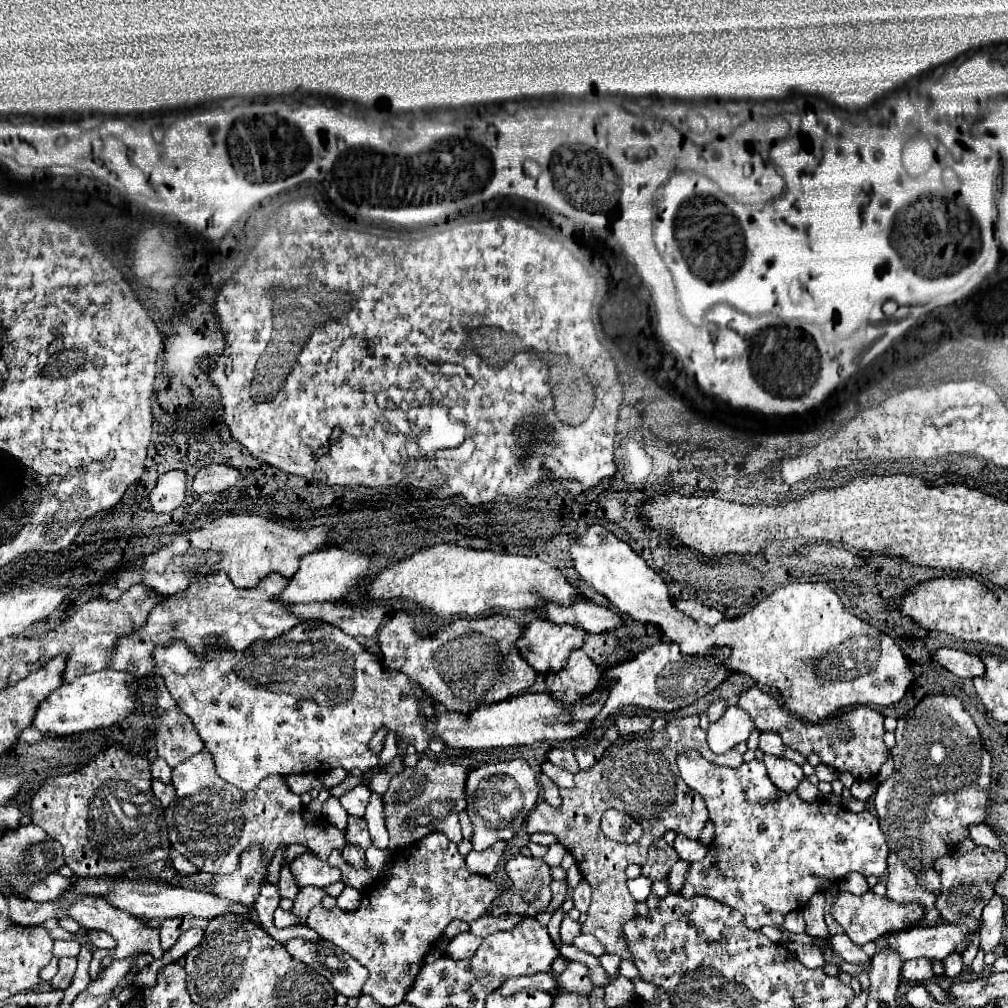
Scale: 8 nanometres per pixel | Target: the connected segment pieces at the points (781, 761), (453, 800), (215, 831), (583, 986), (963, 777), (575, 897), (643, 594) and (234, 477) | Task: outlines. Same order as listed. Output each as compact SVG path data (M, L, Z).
M765 754L763 762L767 766L771 782L783 792L793 792L799 786L799 782L805 778L801 766L797 766L795 762L787 760L787 758Z
M421 758L415 768L405 768L401 774L393 776L387 792L381 796L385 808L385 826L391 836L391 852L399 852L431 832L445 832L449 838L453 838L453 816L467 808L463 792L465 778L467 770L461 766L433 762L429 758Z
M205 748L173 770L173 786L177 790L177 800L165 810L169 842L203 872L235 872L239 868L241 852L253 842L267 846L269 862L281 844L305 844L323 860L327 860L333 848L341 850L347 846L345 834L333 824L325 820L305 824L303 802L291 792L283 776L271 774L263 778L253 790L243 792L219 778L213 756Z
M567 962L567 970L563 970L563 974L559 974L557 978L557 988L563 994L577 994L577 996L589 994L593 990L593 982L589 978L587 966L579 962Z
M925 696L907 716L897 722L897 744L891 748L895 768L893 774L879 784L875 792L875 810L881 830L891 848L887 858L887 896L895 902L919 900L925 906L923 926L935 926L939 910L935 908L939 878L933 862L957 848L969 836L971 824L981 824L989 810L989 784L991 784L991 756L981 744L979 730L955 696Z
M581 880L581 882L573 888L571 900L575 902L575 908L577 908L579 912L587 912L589 902L591 902L591 886L589 886L585 880Z
M591 526L583 538L577 538L577 540L571 542L569 552L571 552L571 556L573 556L575 568L577 568L577 572L581 574L581 578L583 578L589 586L593 586L599 594L603 594L603 596L605 596L613 606L617 606L623 614L629 614L633 620L643 622L643 624L657 624L657 626L661 626L663 632L667 634L667 638L669 638L671 642L677 642L677 644L679 644L679 648L681 648L683 654L713 654L713 656L717 656L717 652L719 652L721 662L727 664L727 660L721 656L721 650L723 650L723 648L729 648L729 650L733 652L731 666L727 666L729 670L733 670L733 672L743 672L743 674L755 678L755 680L761 682L761 684L767 684L767 686L777 688L777 690L781 692L783 700L785 700L785 706L787 706L795 716L805 718L805 720L809 720L809 722L825 720L827 716L835 714L839 708L845 708L845 706L857 706L857 704L889 706L889 704L895 704L895 702L899 702L899 700L905 696L907 688L909 688L911 682L913 682L913 672L911 672L911 668L909 668L909 660L907 660L905 654L899 650L899 646L895 644L895 640L893 640L891 636L887 636L887 634L877 632L877 630L875 630L871 624L867 624L865 620L853 616L853 614L841 604L841 600L837 598L837 594L835 594L833 590L829 590L825 584L789 584L789 586L783 586L783 588L775 590L771 596L767 596L767 600L763 600L763 602L759 602L757 606L753 606L753 608L751 608L749 612L745 612L743 616L739 616L739 618L725 618L723 622L719 622L717 626L711 628L711 626L705 626L705 624L701 624L701 622L695 622L693 618L689 618L687 614L683 614L681 610L677 610L675 604L673 604L673 600L671 600L671 596L669 596L669 586L667 586L667 582L665 582L653 568L649 568L647 562L645 562L641 556L637 556L623 540L619 540L617 536L613 536L613 534L611 534L609 530L605 530L603 526Z
M209 464L203 466L197 476L193 478L193 492L197 494L205 494L205 492L223 492L231 486L235 486L235 482L239 480L239 470L231 468L227 464Z

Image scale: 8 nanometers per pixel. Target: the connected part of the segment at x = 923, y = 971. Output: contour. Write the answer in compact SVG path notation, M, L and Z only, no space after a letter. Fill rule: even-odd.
M917 958L917 960L905 962L901 966L901 974L907 982L929 982L935 976L929 958Z

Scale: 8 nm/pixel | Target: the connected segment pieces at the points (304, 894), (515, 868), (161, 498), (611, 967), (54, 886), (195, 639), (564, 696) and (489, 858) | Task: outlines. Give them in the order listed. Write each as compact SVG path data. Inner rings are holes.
M305 886L305 888L301 888L299 894L297 894L297 898L295 898L293 914L301 916L301 920L305 920L307 914L309 914L309 910L311 910L313 906L321 904L321 900L323 900L325 896L327 896L327 892L321 890L321 888L313 888L313 886Z
M517 852L507 860L505 872L513 882L515 892L507 902L499 904L499 908L495 910L497 914L511 910L525 916L537 916L549 906L551 876L549 866L541 858L523 856Z
M171 470L159 476L155 488L149 494L149 502L155 512L171 512L181 506L185 498L187 476L183 470Z
M603 954L601 958L599 958L599 964L607 970L607 974L609 976L617 976L617 972L619 972L619 956L615 956L615 954Z
M53 872L45 880L37 882L35 886L31 886L29 892L27 892L27 896L33 902L49 902L49 900L55 900L59 896L59 892L65 892L71 886L73 886L71 878L65 878L59 872Z
M221 572L199 576L189 584L187 590L167 596L163 602L159 602L149 612L143 628L117 638L113 654L109 654L109 668L129 672L131 676L129 682L133 682L135 686L141 686L145 680L157 674L153 650L157 646L169 646L173 640L183 640L189 646L189 650L197 656L207 654L205 640L209 636L217 638L217 646L229 648L229 650L245 650L255 640L273 640L275 636L305 622L303 618L289 614L287 604L273 600L273 596L277 596L285 586L287 586L287 578L275 572L265 576L257 586L247 590L235 588L229 582L229 578Z
M573 650L567 666L555 674L547 674L549 694L565 704L577 702L577 698L593 692L597 688L597 678L601 678L599 668L583 650Z
M495 842L491 848L487 848L483 852L471 850L465 856L465 866L467 866L467 870L471 870L471 874L489 876L495 870L495 866L497 866L503 850L505 850L505 842Z

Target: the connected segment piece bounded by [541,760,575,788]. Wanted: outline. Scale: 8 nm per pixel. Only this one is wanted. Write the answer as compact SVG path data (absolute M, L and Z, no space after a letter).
M545 760L545 762L541 764L541 770L543 770L559 788L573 788L573 786L575 786L573 774L569 774L567 770L561 770L559 766L551 764L549 760Z

